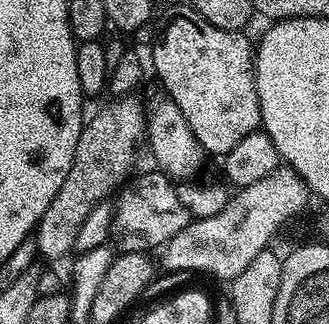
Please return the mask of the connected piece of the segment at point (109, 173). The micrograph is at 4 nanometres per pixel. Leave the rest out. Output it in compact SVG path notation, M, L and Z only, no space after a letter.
M129 96L109 101L109 106L102 107L93 118L91 115L85 121L84 130L78 136L78 148L74 148L74 164L70 164L70 172L66 172L66 180L62 180L62 188L58 188L58 196L50 200L50 208L46 208L34 231L36 249L41 259L67 259L76 250L78 228L82 220L90 216L99 202L109 197L108 193L112 189L117 189L116 184L122 178L129 177L128 169L132 166L136 145L139 142L141 145L146 138L146 110L134 99L135 97Z

